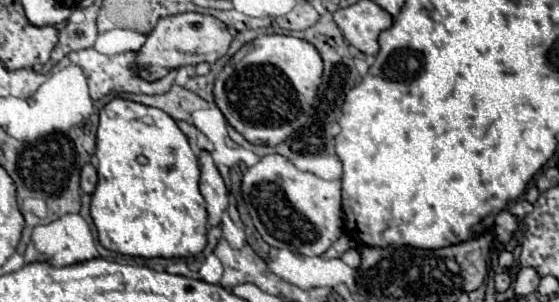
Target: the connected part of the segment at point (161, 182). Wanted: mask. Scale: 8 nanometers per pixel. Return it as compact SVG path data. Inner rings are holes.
M114 98L100 110L96 156L98 186L90 212L104 248L140 258L190 258L204 250L208 220L198 190L198 158L168 114ZM138 154L144 154L148 164L138 164Z

